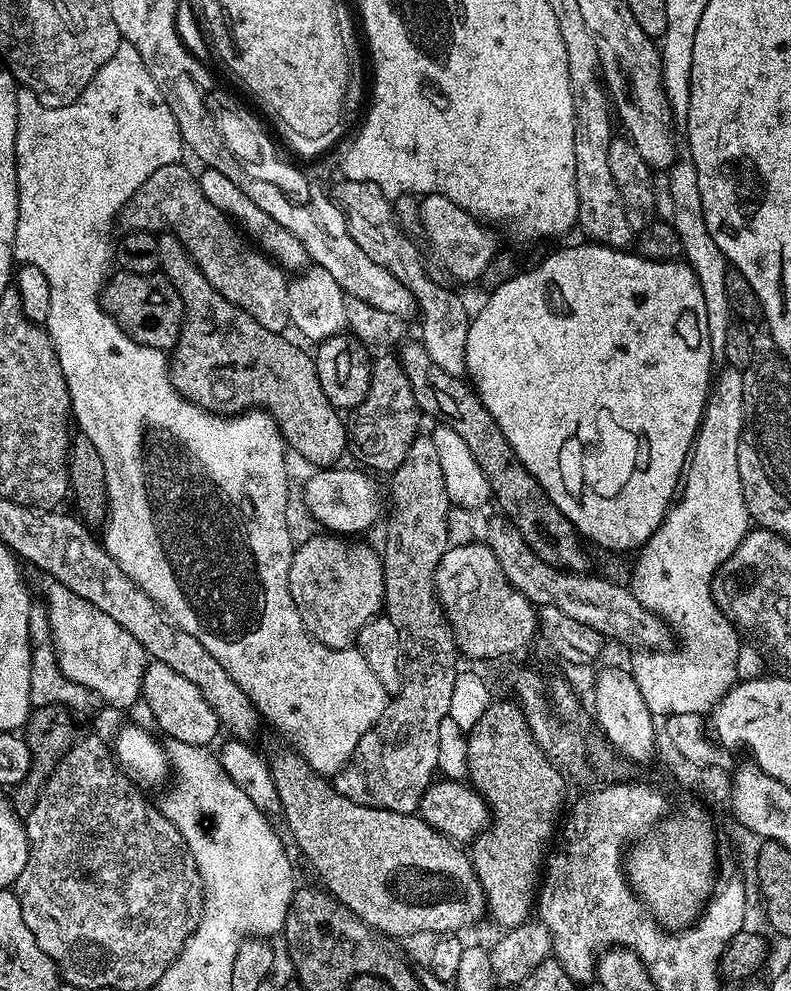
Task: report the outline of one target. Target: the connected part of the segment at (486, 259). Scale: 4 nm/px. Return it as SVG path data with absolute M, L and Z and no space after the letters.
M437 192L425 195L419 201L419 206L419 223L424 223L424 232L428 235L433 250L436 251L433 253L446 266L446 270L450 270L453 281L479 281L488 263L496 259L498 251L496 240L488 229L491 227L471 216L466 210L462 210L462 206L450 202L450 198Z

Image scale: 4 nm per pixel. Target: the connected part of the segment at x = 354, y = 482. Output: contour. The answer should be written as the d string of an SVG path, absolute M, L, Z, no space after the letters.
M333 466L313 471L313 476L304 484L304 504L308 512L321 524L321 529L332 534L364 532L380 516L380 492L364 470L355 472L345 466Z

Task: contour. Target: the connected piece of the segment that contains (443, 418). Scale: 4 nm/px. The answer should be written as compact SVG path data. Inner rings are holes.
M419 339L410 340L399 345L398 359L410 382L410 390L414 390L417 408L426 409L427 412L428 407L429 414L437 416L440 419L437 421L443 427L454 430L454 434L459 434L462 442L466 442L470 454L474 454L478 466L482 466L482 474L486 474L490 482L494 504L505 512L501 513L508 523L515 526L518 534L522 534L530 550L534 550L542 562L566 572L587 573L588 560L580 549L581 541L575 526L566 518L566 514L562 514L562 510L558 510L558 506L554 506L552 499L542 490L539 479L520 461L518 454L514 454L510 442L506 442L506 434L502 434L490 410L486 410L480 397L461 377L441 370L434 358L426 354Z

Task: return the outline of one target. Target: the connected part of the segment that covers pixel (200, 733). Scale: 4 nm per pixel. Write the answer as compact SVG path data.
M149 663L148 669L144 671L144 691L142 693L143 703L148 703L148 712L156 719L156 724L165 732L168 740L186 742L190 746L208 746L213 742L222 725L218 714L202 698L198 686L192 685L182 674L170 670L165 664Z

